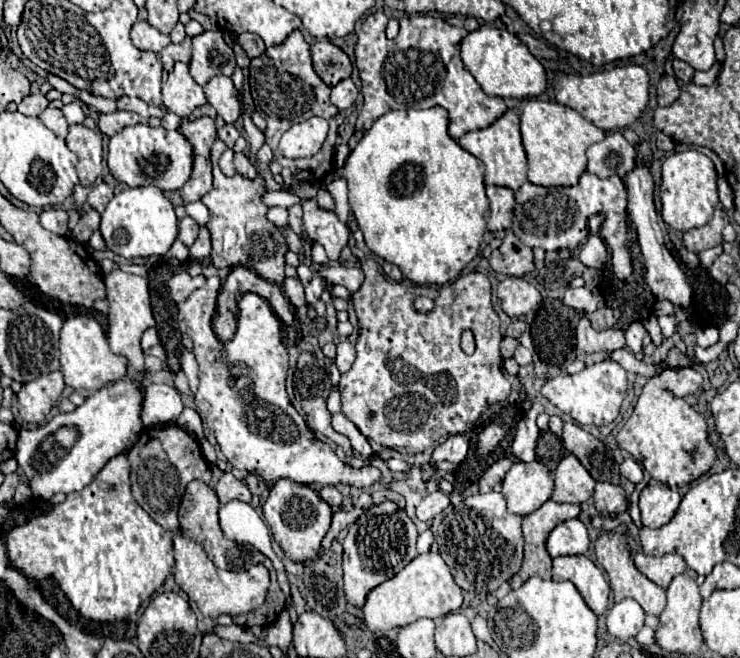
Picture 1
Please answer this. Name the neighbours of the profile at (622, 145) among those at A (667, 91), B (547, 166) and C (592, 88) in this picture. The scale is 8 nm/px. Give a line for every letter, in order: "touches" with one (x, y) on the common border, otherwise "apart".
A: apart
B: touches (588, 148)
C: touches (613, 130)

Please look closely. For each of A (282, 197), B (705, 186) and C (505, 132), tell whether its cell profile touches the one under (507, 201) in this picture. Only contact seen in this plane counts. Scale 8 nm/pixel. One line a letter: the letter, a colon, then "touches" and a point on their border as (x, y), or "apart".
A: apart
B: apart
C: touches (501, 186)

